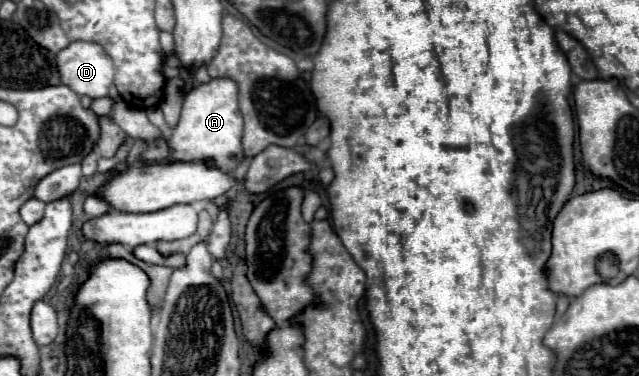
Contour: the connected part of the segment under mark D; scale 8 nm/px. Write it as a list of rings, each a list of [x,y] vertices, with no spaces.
[[[70,42],[70,46],[56,54],[56,66],[62,84],[70,86],[76,94],[90,98],[108,96],[108,88],[114,80],[114,64],[100,44]]]

